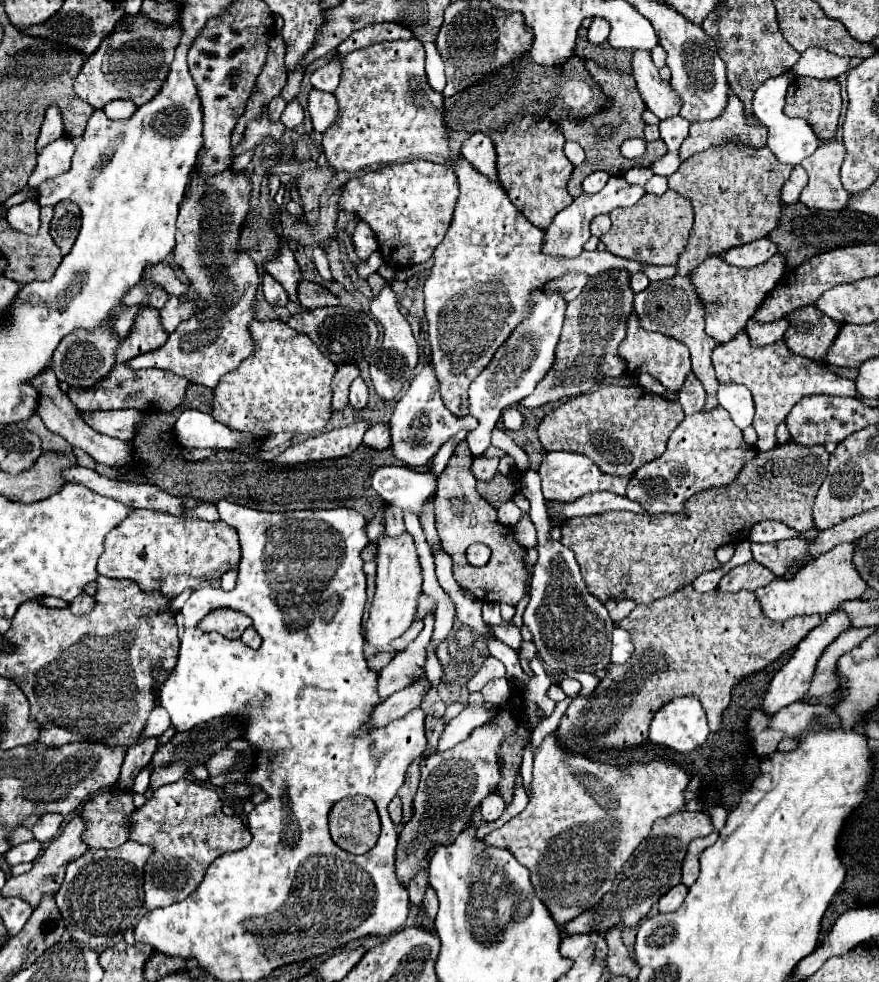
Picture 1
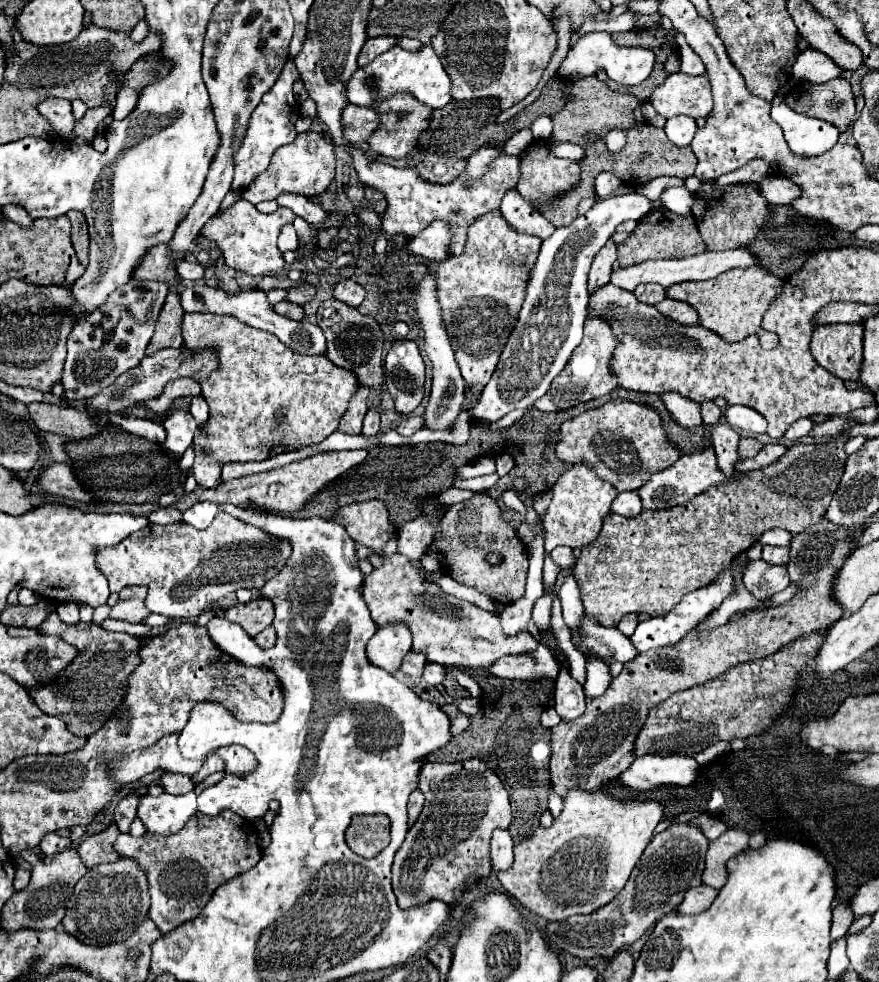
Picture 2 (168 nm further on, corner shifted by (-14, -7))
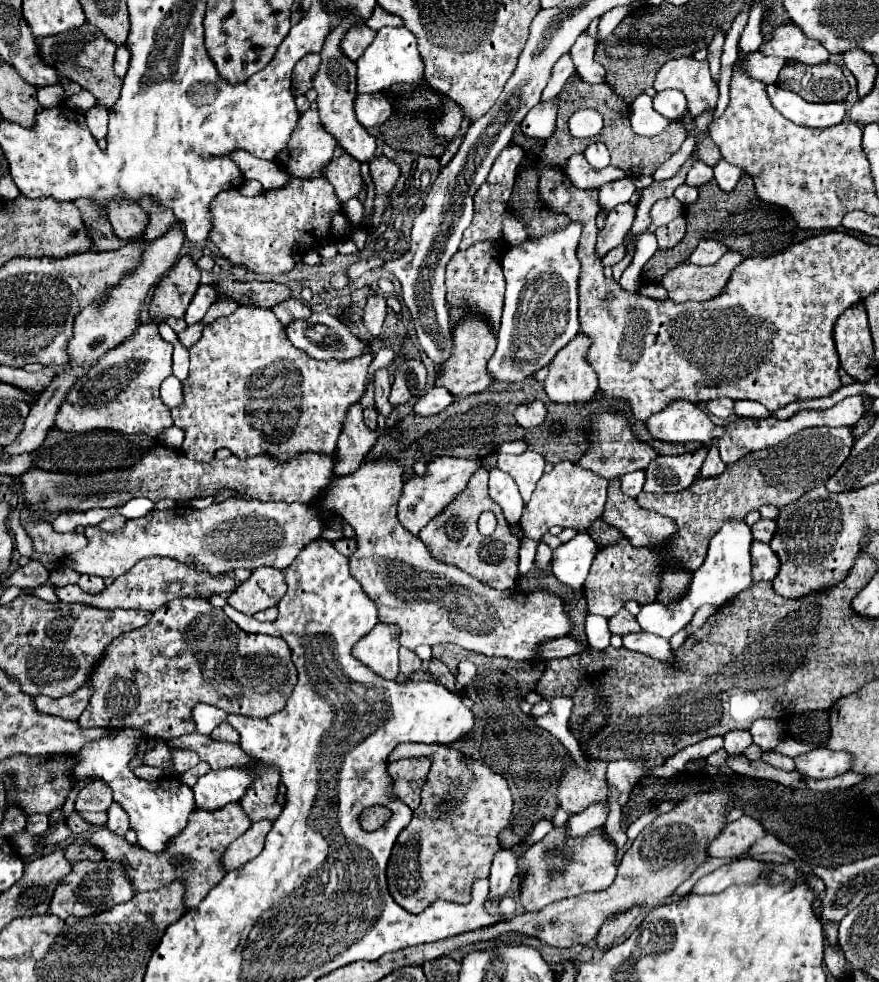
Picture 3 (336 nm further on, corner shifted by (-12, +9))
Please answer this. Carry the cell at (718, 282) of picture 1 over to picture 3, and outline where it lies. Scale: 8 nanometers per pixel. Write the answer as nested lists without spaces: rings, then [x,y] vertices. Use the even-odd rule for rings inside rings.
[[[725,252],[721,260],[713,266],[697,266],[691,262],[683,262],[663,276],[661,286],[667,290],[669,298],[675,302],[705,302],[719,296],[735,266],[745,260],[739,252]]]

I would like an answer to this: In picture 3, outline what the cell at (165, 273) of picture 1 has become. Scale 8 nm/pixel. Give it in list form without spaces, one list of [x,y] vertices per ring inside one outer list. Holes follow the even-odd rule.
[[[111,204],[109,222],[117,238],[127,242],[141,242],[143,232],[149,224],[149,216],[137,204]]]

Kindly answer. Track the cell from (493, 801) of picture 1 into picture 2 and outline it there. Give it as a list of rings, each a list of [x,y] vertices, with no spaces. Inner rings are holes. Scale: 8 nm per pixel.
[[[495,830],[491,838],[491,850],[489,850],[491,866],[495,872],[509,870],[513,864],[513,840],[507,830]]]

